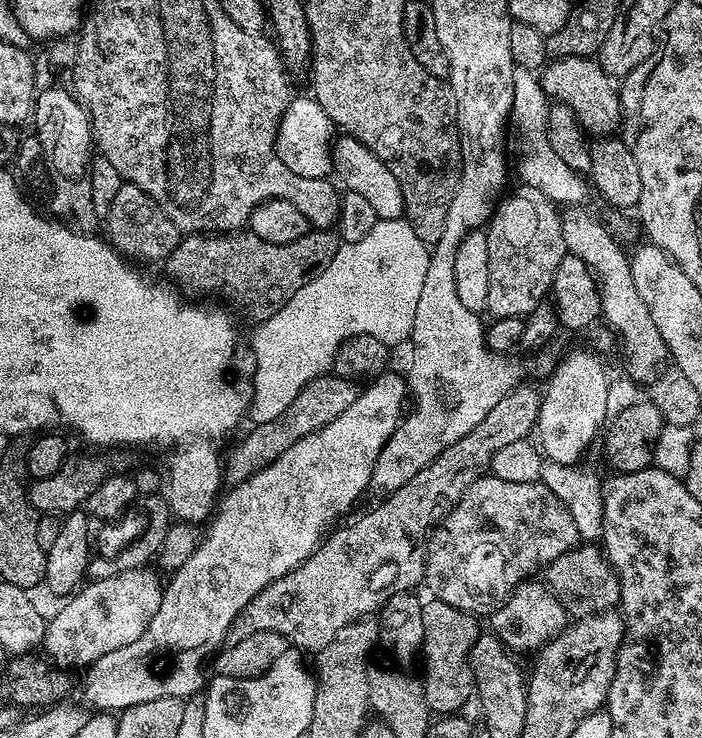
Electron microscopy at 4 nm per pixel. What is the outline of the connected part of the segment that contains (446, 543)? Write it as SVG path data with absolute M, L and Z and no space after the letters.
M489 474L473 482L470 490L466 490L466 494L462 494L462 498L452 507L452 513L443 517L439 527L429 535L424 565L426 588L437 600L463 612L471 612L477 618L488 618L507 602L520 584L535 577L536 571L546 569L560 555L576 547L580 539L563 498L554 494L547 485L541 482L506 482Z

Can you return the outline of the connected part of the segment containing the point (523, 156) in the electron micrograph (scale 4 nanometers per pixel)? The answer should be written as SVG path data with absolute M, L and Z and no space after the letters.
M517 68L514 74L514 102L512 103L511 123L516 124L516 132L520 135L520 176L525 185L529 188L541 188L542 191L551 196L553 201L561 202L568 206L576 206L581 203L580 200L587 192L590 192L589 185L586 183L585 177L579 172L575 172L569 166L558 158L558 154L554 152L554 147L551 145L548 137L548 115L552 104L550 98L544 92L544 88L540 84L539 75L525 68Z

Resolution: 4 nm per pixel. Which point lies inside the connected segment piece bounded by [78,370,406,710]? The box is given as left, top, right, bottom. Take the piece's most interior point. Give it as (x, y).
(268, 525)

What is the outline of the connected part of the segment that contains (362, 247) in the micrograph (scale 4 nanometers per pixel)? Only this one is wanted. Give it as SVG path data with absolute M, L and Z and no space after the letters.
M404 218L377 220L374 230L370 230L370 234L364 235L358 242L341 243L338 254L334 254L334 262L330 262L330 266L326 266L326 270L322 270L322 274L318 274L318 278L306 282L306 286L302 286L302 290L298 290L298 294L294 294L294 298L290 298L290 302L286 302L286 306L282 306L282 310L278 310L278 314L263 321L262 326L257 327L260 329L252 336L252 352L256 355L256 373L252 376L252 404L250 400L250 416L253 416L253 421L270 422L274 418L278 418L278 414L282 414L282 410L286 410L286 406L290 406L290 402L294 402L294 398L298 398L298 394L308 383L314 378L325 375L335 365L336 351L339 350L343 340L349 340L352 336L373 336L389 346L395 346L399 340L407 341L412 335L414 309L418 306L418 297L422 295L422 282L426 278L429 255L429 245L424 244L422 238L418 238L418 234L414 234L414 230Z

